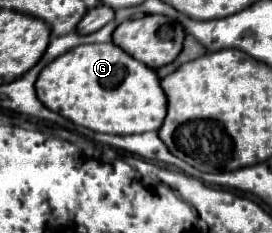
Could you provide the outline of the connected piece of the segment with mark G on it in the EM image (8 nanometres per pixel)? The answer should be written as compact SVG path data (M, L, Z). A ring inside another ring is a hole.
M113 42L83 44L55 58L49 66L41 70L35 82L35 92L45 108L61 114L63 118L79 126L85 126L101 134L141 134L149 130L159 130L165 118L165 110L167 110L167 98L159 86L159 78L155 70L149 70L145 64L131 58L127 52L117 48Z

